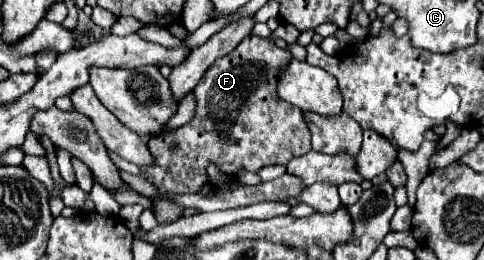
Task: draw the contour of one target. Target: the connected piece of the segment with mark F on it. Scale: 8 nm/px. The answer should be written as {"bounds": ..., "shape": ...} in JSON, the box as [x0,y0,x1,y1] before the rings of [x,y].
{"bounds":[143,35,311,195],"shape":[[[247,35],[235,51],[217,59],[205,71],[199,85],[193,89],[197,99],[197,111],[193,121],[171,133],[151,137],[151,141],[147,143],[151,153],[155,155],[155,167],[147,167],[143,171],[153,179],[153,183],[163,195],[197,193],[205,183],[209,183],[207,171],[205,171],[209,163],[219,165],[221,171],[229,175],[235,175],[239,169],[259,171],[261,167],[267,167],[267,165],[287,165],[291,159],[311,151],[311,131],[303,111],[293,105],[287,105],[287,101],[283,101],[277,95],[277,81],[283,69],[287,69],[287,65],[291,63],[291,59],[293,55],[289,49],[279,49],[269,39]]]}

